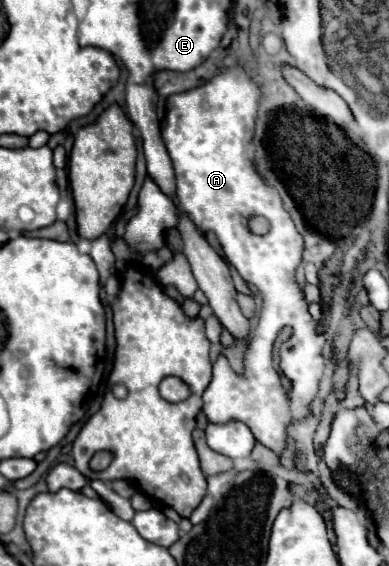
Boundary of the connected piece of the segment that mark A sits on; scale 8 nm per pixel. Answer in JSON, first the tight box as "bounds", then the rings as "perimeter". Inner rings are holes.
{"bounds":[162,68,314,454],"perimeter":[[[230,68],[206,82],[202,88],[168,98],[162,140],[176,174],[178,208],[186,210],[202,232],[212,230],[218,236],[228,264],[232,264],[244,280],[252,282],[264,298],[264,308],[258,314],[258,326],[248,338],[244,374],[236,376],[228,360],[218,356],[214,362],[212,382],[202,394],[204,414],[216,424],[224,424],[228,420],[244,422],[258,442],[280,454],[286,446],[286,424],[294,418],[306,418],[306,406],[314,394],[302,398],[302,394],[292,396],[284,390],[272,361],[274,340],[284,326],[302,330],[312,318],[308,314],[304,294],[294,282],[296,266],[302,260],[302,236],[296,232],[294,222],[282,208],[278,192],[258,176],[252,162],[258,98],[258,84],[254,84],[242,68]],[[250,216],[268,218],[270,232],[264,236],[252,234],[246,224]]]}

